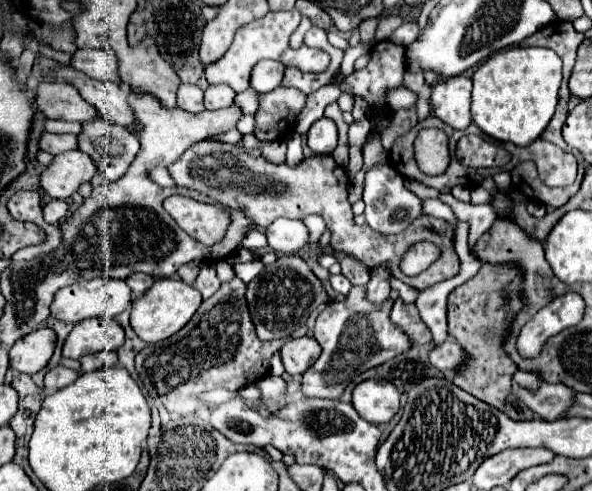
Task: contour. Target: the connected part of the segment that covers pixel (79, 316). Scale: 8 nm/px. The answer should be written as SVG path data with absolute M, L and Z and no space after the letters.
M95 277L91 281L77 281L73 285L63 287L61 291L57 291L53 305L51 305L51 315L61 321L67 321L67 323L81 323L85 319L101 317L101 315L115 317L115 315L123 313L129 303L131 303L131 289L127 287L125 281Z

